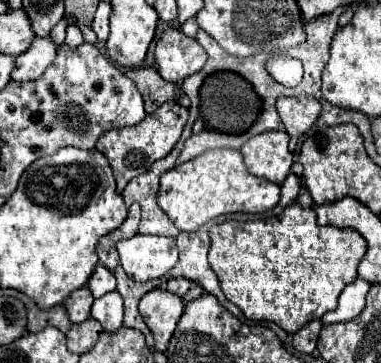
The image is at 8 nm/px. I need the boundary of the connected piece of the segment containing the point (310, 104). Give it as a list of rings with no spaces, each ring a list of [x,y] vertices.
[[[297,95],[297,97],[279,97],[277,99],[277,111],[281,115],[281,121],[285,125],[285,131],[289,133],[289,149],[295,151],[297,141],[301,135],[305,135],[313,123],[321,115],[321,103],[311,95]]]

